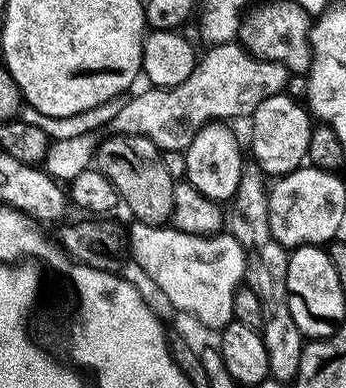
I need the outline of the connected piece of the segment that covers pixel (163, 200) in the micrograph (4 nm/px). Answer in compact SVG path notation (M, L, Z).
M110 133L96 147L96 168L115 187L119 200L140 223L165 224L172 213L175 180L164 169L162 152L148 137Z

